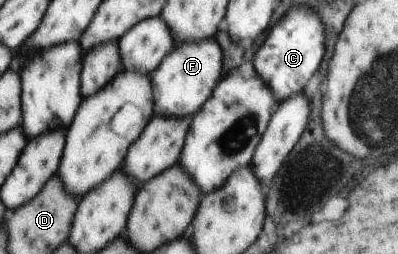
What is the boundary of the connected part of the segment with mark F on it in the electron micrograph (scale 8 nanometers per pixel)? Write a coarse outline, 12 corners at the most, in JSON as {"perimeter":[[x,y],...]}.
{"perimeter":[[215,39],[177,44],[150,72],[153,115],[192,117],[217,86]]}

